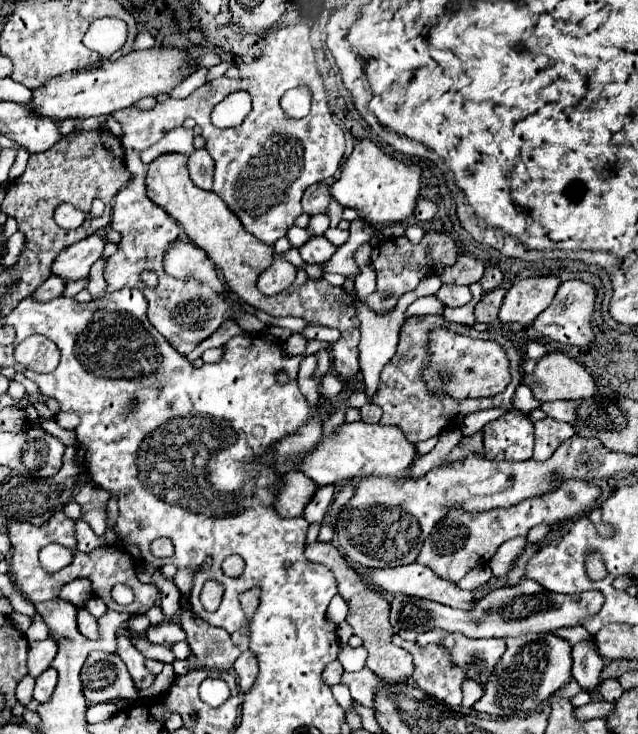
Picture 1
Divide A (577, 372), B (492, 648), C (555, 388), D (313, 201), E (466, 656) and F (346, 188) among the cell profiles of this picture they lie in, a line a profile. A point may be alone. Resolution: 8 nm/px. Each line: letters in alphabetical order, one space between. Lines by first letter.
A C
B E
D
F

